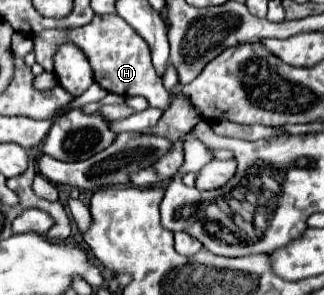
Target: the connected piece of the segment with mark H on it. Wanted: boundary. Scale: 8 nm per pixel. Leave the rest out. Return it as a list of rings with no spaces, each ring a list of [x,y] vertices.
[[[95,16],[95,20],[83,28],[73,28],[73,30],[47,30],[41,32],[39,36],[33,38],[35,42],[35,56],[37,56],[37,64],[45,70],[45,72],[53,72],[53,64],[51,64],[51,56],[55,52],[55,48],[59,44],[63,44],[63,40],[71,40],[75,42],[79,48],[83,48],[83,52],[87,52],[91,68],[95,72],[95,82],[105,88],[107,92],[119,94],[119,96],[143,96],[149,100],[149,104],[153,108],[167,108],[171,104],[171,96],[165,90],[163,82],[159,76],[155,76],[155,68],[151,64],[151,52],[147,42],[119,16]]]

